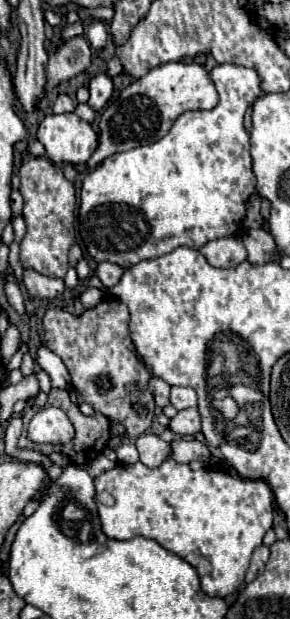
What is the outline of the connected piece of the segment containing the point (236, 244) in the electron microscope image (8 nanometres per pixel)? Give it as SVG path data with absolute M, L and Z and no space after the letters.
M218 238L218 240L206 242L200 248L200 254L214 268L230 268L246 260L244 242L240 238Z

